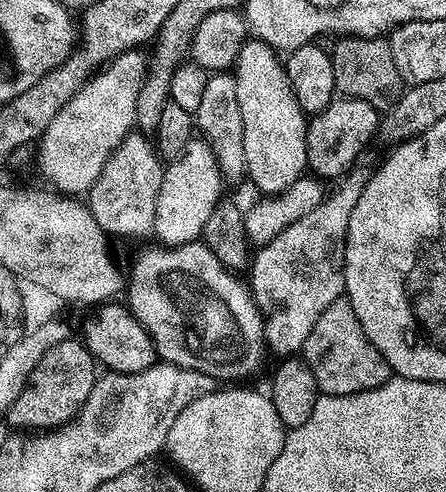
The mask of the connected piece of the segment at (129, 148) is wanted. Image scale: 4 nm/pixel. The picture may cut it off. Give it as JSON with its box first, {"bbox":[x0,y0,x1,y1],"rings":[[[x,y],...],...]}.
{"bbox":[88,133,163,236],"rings":[[[131,133],[124,137],[124,141],[114,150],[100,177],[90,186],[88,192],[88,206],[92,217],[96,217],[100,229],[105,231],[107,236],[150,235],[154,231],[156,203],[163,170],[163,160],[155,144],[145,134]]]}

